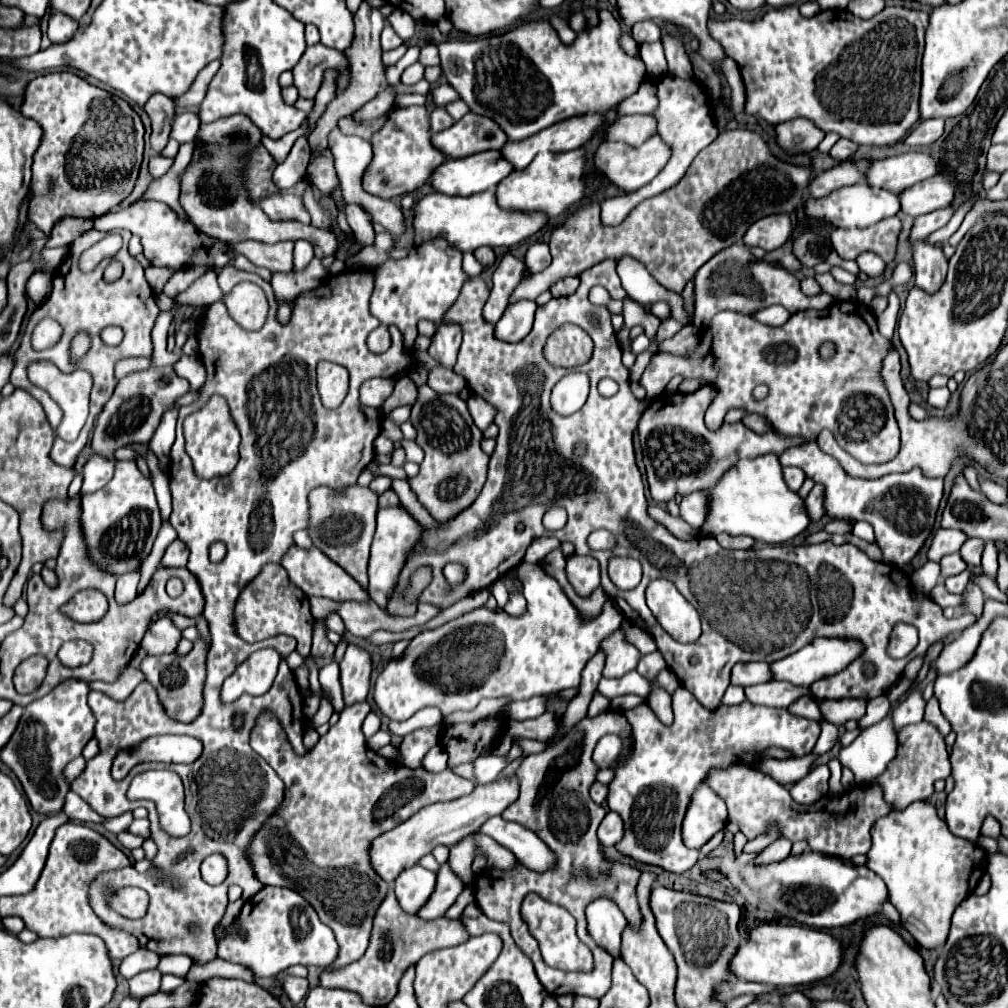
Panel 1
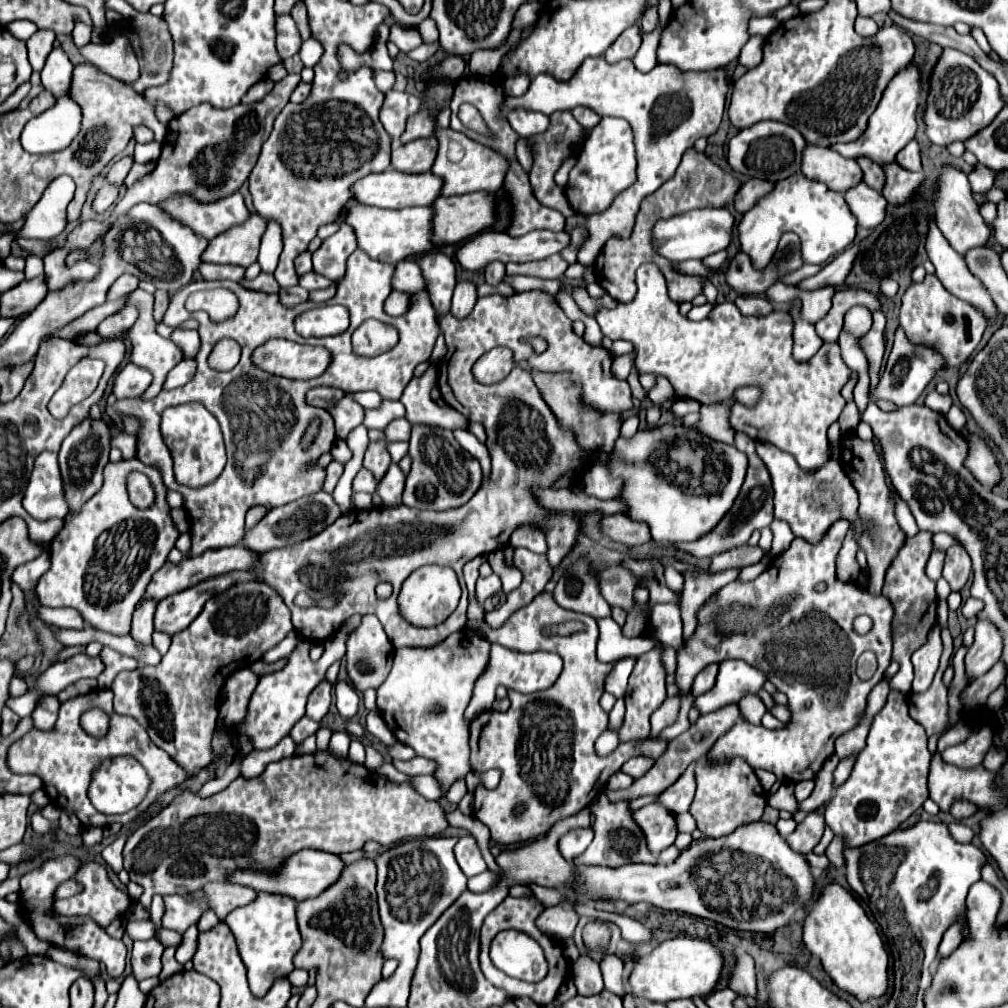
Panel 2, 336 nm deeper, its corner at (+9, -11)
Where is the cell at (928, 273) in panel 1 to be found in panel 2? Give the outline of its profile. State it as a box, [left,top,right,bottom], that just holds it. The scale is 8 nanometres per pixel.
[900,274,986,366]

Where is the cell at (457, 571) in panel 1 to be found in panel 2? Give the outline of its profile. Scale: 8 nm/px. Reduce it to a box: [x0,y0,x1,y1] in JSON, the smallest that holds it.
[398,566,460,628]

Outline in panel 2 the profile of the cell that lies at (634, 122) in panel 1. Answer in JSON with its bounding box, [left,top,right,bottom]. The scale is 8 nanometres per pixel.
[508,110,550,138]

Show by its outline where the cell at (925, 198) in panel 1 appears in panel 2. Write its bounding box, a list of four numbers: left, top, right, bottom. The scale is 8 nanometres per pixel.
[844,182,886,228]

